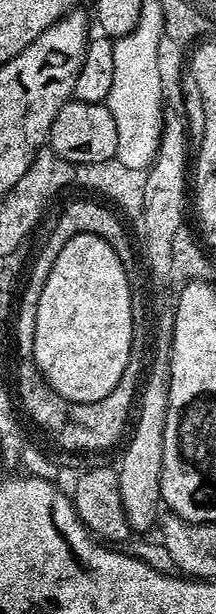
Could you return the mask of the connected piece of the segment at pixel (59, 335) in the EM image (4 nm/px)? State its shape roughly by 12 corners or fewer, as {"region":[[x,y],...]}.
{"region":[[98,235],[51,265],[32,360],[67,401],[119,385],[130,272]]}

